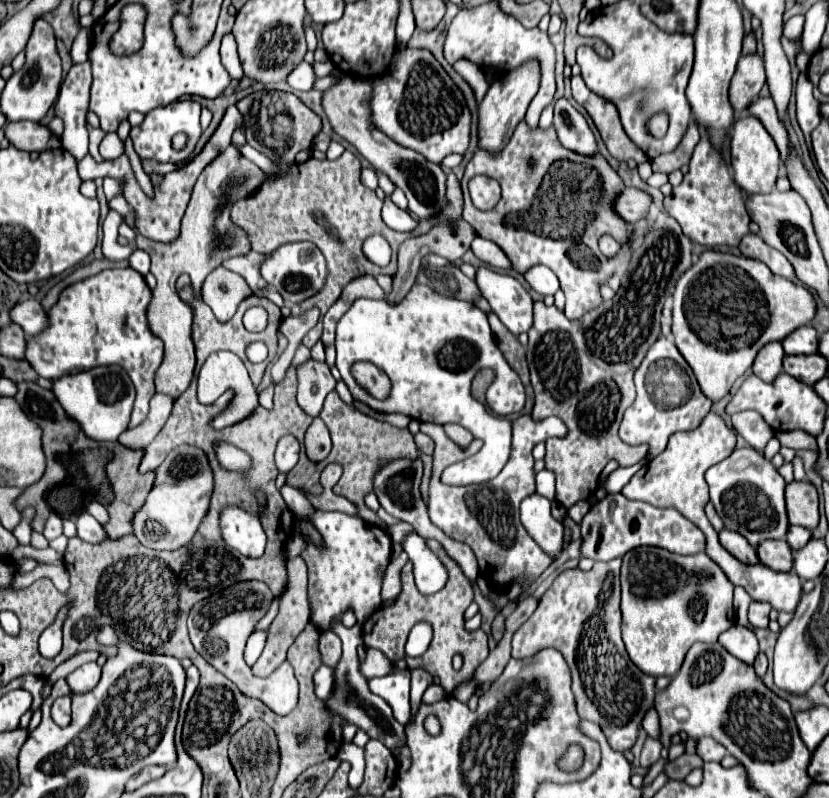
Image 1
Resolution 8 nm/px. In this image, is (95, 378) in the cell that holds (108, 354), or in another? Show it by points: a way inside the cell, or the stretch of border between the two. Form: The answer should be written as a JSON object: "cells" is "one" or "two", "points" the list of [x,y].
{"cells":"two","points":[[54,381],[60,380],[63,376],[76,374],[99,366],[117,365],[124,368],[136,388],[136,400],[128,429]]}

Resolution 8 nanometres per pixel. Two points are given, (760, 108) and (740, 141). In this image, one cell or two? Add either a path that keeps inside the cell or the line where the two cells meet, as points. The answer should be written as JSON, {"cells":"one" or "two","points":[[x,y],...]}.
{"cells":"two","points":[[745,114],[755,116],[755,118],[761,120],[761,124],[763,124],[765,130],[769,132],[771,138],[775,141],[781,160]]}

